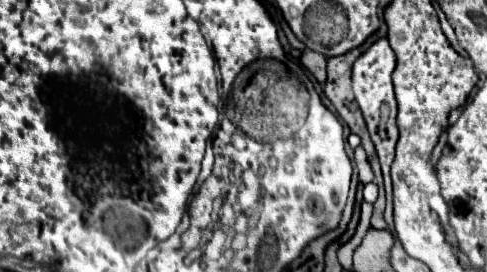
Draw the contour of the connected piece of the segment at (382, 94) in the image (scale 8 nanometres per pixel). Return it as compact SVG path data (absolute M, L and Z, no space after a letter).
M379 38L377 42L373 42L353 64L353 92L357 98L357 104L363 112L363 118L367 122L371 140L375 144L379 162L381 162L381 170L383 170L383 180L385 180L385 192L387 192L387 208L385 208L385 222L389 226L389 230L395 234L393 230L393 194L391 194L391 176L389 176L389 168L395 156L395 144L399 138L399 130L397 130L397 102L395 102L395 92L393 92L393 84L391 84L391 74L395 70L397 64L397 56L393 52L393 48L389 46L387 38Z

